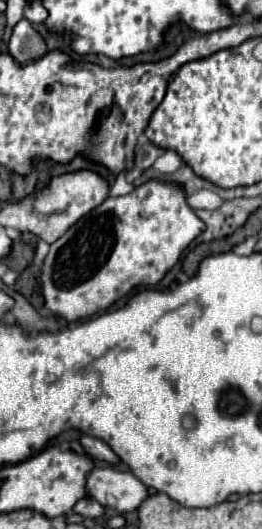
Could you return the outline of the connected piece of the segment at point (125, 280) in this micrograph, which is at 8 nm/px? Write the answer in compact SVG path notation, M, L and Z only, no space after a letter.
M148 181L124 197L108 197L102 205L84 215L56 243L50 245L50 253L46 255L40 273L44 309L54 317L76 321L110 307L114 301L128 295L138 285L156 285L166 275L166 271L176 265L180 253L202 231L204 223L188 207L184 191L174 183Z

